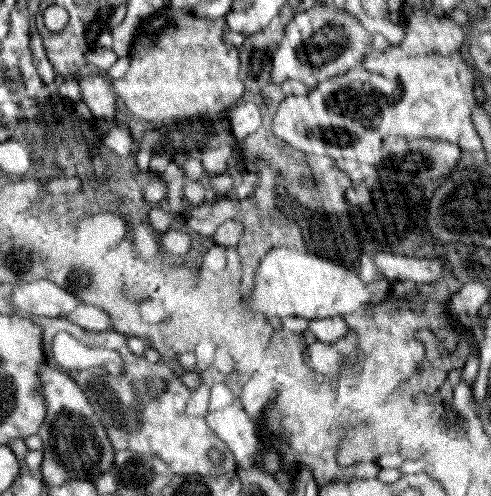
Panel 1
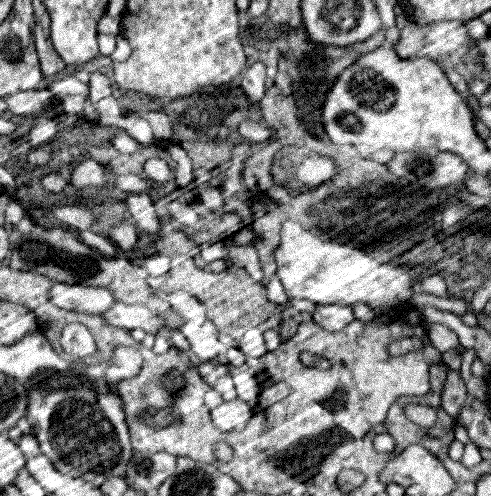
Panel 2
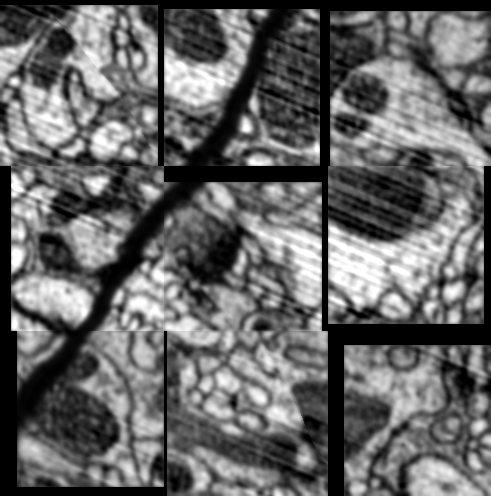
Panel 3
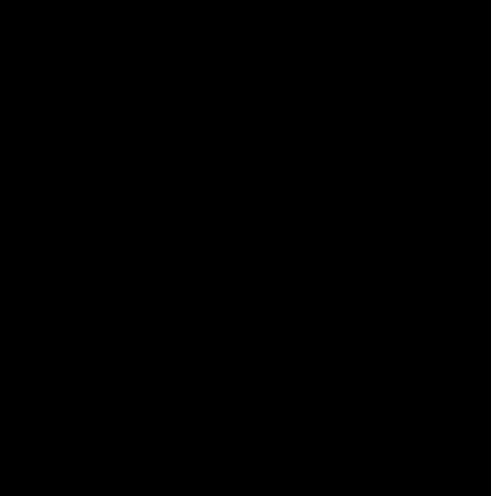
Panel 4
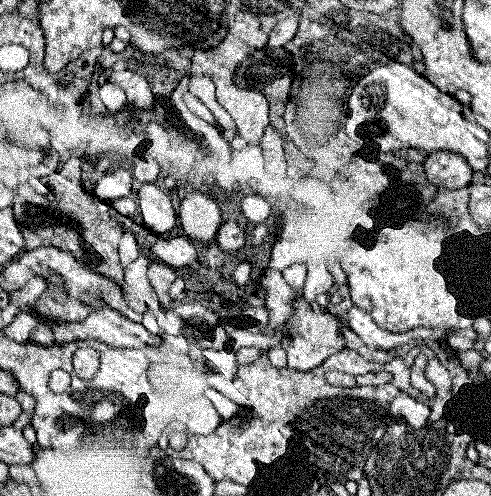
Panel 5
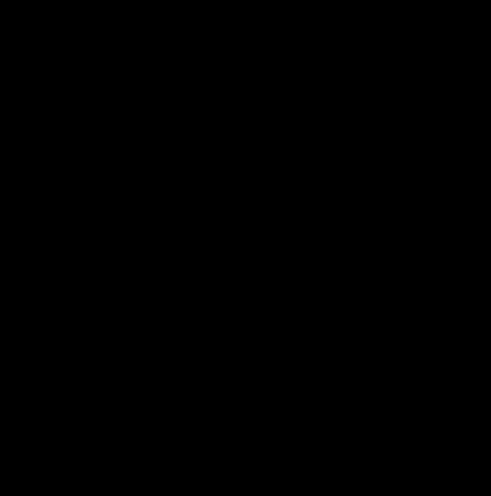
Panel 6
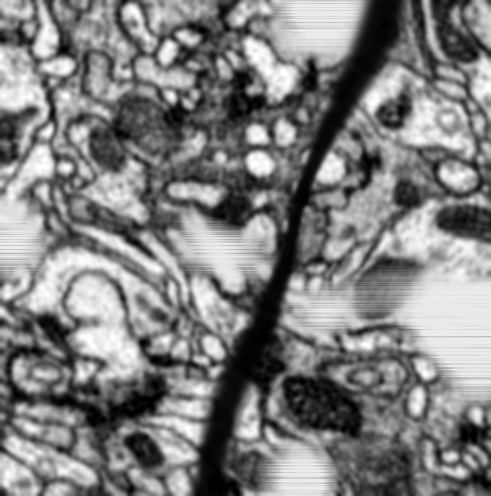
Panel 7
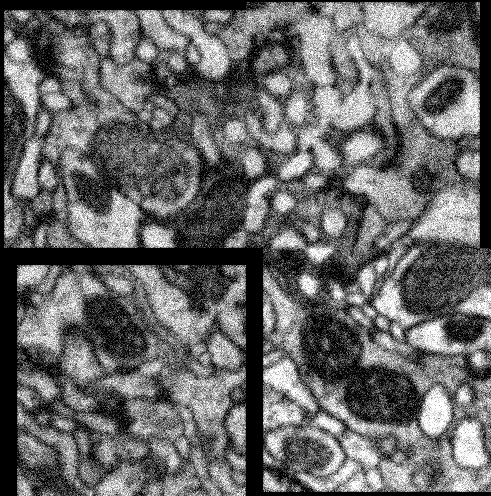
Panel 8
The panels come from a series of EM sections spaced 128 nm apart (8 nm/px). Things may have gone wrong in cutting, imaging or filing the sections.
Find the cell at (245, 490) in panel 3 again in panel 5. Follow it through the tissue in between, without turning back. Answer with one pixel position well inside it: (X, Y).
(225, 488)

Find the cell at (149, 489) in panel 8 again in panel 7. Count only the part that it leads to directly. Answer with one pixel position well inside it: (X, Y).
(142, 480)

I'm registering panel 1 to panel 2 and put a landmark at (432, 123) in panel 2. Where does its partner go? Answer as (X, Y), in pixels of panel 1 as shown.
(439, 115)

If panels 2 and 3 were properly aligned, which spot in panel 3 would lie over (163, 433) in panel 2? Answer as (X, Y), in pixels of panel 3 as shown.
(156, 415)

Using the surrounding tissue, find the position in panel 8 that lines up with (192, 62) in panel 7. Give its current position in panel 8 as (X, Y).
(156, 79)

